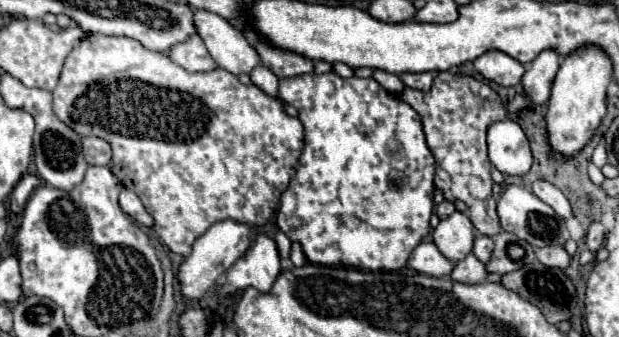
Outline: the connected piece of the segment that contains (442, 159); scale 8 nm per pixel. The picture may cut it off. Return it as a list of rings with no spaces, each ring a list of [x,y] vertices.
[[[442,71],[434,77],[430,91],[404,89],[400,95],[420,117],[426,133],[426,143],[436,157],[434,185],[444,191],[448,201],[464,201],[470,209],[470,219],[478,233],[494,237],[500,233],[500,219],[496,215],[496,199],[492,197],[490,161],[486,153],[486,131],[492,123],[506,119],[506,109],[498,93],[486,83],[468,77]]]

